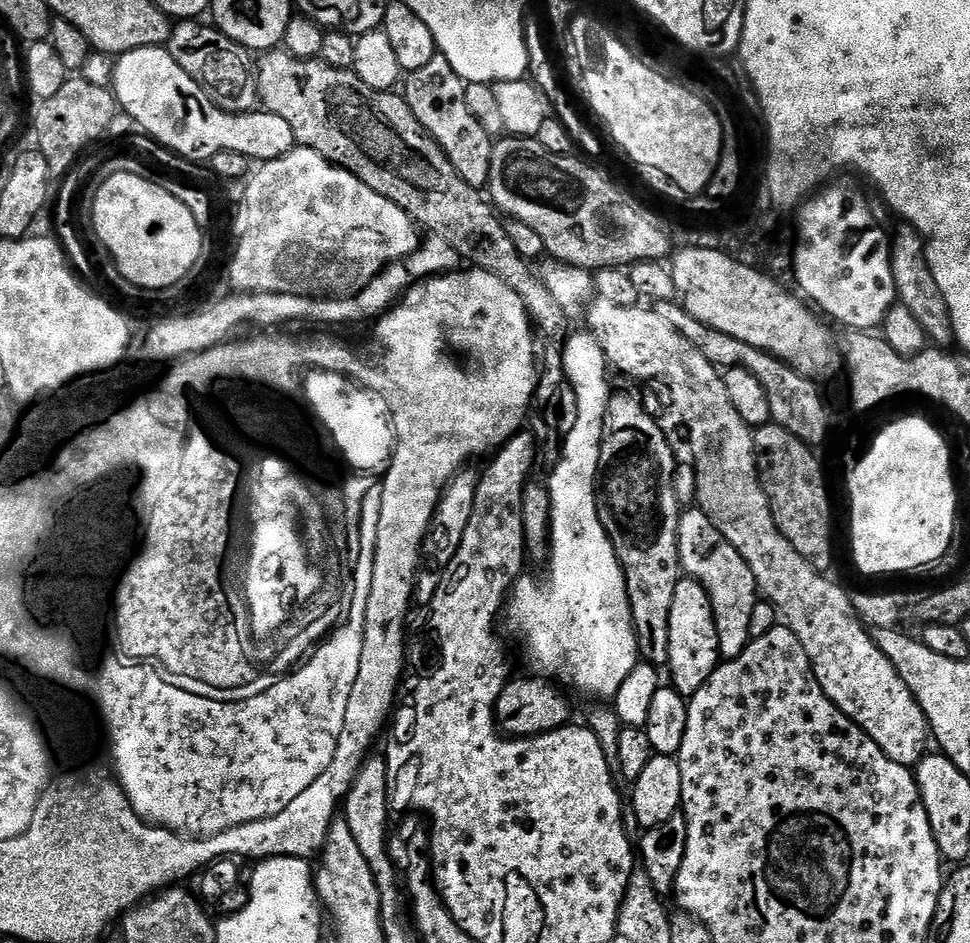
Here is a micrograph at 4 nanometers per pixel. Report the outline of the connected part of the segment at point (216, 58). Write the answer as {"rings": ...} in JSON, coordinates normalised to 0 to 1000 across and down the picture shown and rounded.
{"rings":[[[190,19],[178,29],[172,45],[173,56],[204,87],[204,91],[229,117],[258,119],[265,113],[268,97],[264,90],[264,72],[259,54],[229,35],[218,24]]]}

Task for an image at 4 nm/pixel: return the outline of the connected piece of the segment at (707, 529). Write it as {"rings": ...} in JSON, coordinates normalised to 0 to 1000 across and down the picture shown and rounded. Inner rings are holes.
{"rings":[[[721,538],[702,542],[701,557],[698,558],[698,579],[701,601],[706,612],[726,620],[734,639],[734,650],[738,656],[742,694],[746,700],[755,700],[773,682],[773,651],[781,638],[779,614],[769,600],[765,587],[744,571],[738,558],[728,549]]]}

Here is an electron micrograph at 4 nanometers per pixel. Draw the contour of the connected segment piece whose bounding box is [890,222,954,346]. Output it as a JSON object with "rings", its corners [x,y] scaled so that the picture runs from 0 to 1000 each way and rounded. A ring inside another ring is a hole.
{"rings":[[[935,235],[925,236],[924,247],[918,250],[918,266],[920,268],[920,290],[922,291],[922,303],[924,304],[924,313],[927,321],[934,324],[934,329],[938,329],[938,333],[942,333],[942,337],[946,337],[946,346],[951,346],[951,350],[958,358],[958,362],[965,367],[977,367],[973,365],[981,365],[984,353],[981,351],[981,338],[977,332],[975,320],[971,316],[971,310],[967,308],[967,299],[963,299],[963,291],[957,285],[957,279],[953,273],[953,253],[946,248],[946,244],[941,238]]]}

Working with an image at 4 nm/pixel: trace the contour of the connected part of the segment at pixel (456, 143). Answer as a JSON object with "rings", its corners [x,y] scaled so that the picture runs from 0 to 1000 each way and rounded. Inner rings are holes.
{"rings":[[[451,57],[433,74],[420,77],[414,101],[427,125],[431,125],[449,154],[462,164],[474,188],[487,199],[502,200],[509,148],[501,138],[497,138],[497,134],[493,134],[493,125],[485,121],[485,112],[480,112],[480,86],[470,77],[468,70]]]}

